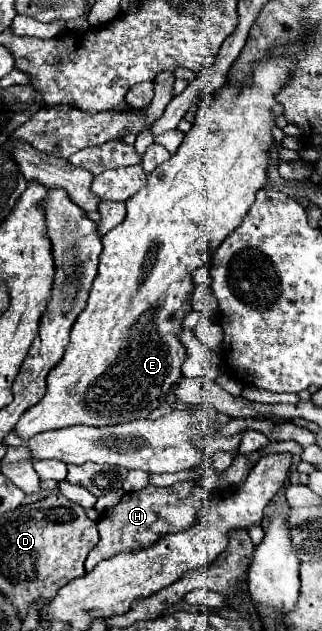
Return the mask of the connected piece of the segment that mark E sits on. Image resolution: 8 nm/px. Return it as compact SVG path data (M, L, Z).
M302 37L274 49L272 59L250 65L252 83L226 83L216 94L197 103L194 125L184 135L178 151L170 155L170 161L158 165L148 175L148 183L126 201L126 219L102 237L104 251L88 305L72 327L62 361L48 373L48 391L44 399L30 407L16 423L18 437L30 439L40 431L70 427L74 421L78 421L78 425L104 427L148 419L148 415L170 395L172 387L182 377L180 367L186 359L180 333L182 319L192 311L192 275L198 267L208 263L208 249L212 257L218 245L242 223L254 203L256 191L266 183L270 149L274 145L272 107L276 105L276 93L288 83L294 71L292 55L302 49Z

